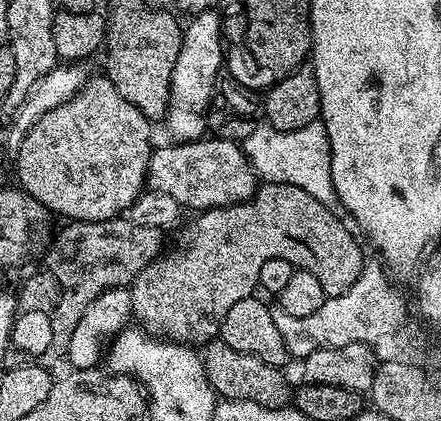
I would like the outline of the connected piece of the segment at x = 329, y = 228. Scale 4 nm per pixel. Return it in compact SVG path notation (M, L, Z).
M266 182L259 185L253 197L247 202L237 202L234 206L216 206L213 210L203 210L197 215L198 218L191 226L183 225L177 231L178 234L178 250L163 253L155 258L152 264L148 264L148 268L144 268L144 272L140 272L140 276L136 276L133 282L130 283L128 289L132 296L132 318L141 329L147 334L169 340L171 342L180 342L187 346L195 348L205 347L207 342L213 342L219 337L222 321L224 316L228 316L228 311L232 308L232 304L236 304L236 300L240 300L244 295L250 296L259 289L258 281L260 280L260 268L264 268L264 264L268 264L268 260L273 258L283 258L288 260L300 270L307 270L316 276L316 280L320 280L320 288L324 288L327 298L335 298L344 292L348 292L356 280L363 277L362 270L362 250L358 247L358 242L354 239L355 231L349 225L345 226L340 219L334 215L335 211L329 206L325 206L320 200L316 200L315 196L310 196L304 189L293 187L292 184Z

